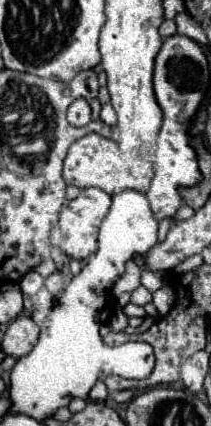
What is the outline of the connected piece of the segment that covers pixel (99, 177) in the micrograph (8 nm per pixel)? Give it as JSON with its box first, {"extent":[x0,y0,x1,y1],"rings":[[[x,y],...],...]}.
{"extent":[63,133,153,195],"rings":[[[89,133],[81,139],[77,139],[65,157],[65,165],[63,165],[63,177],[65,183],[75,185],[79,189],[85,187],[99,187],[109,195],[117,195],[119,191],[125,189],[135,189],[135,191],[143,191],[149,185],[149,179],[153,175],[153,167],[149,161],[139,159],[139,163],[125,163],[121,161],[121,151],[119,145],[99,133]]]}

